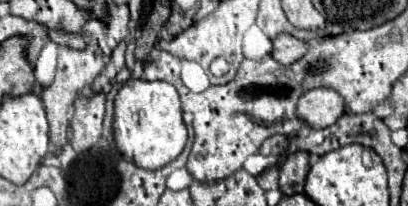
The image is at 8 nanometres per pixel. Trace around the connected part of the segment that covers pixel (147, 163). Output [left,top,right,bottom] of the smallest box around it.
[113,78,187,170]

